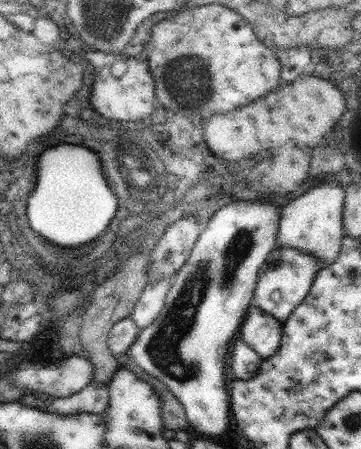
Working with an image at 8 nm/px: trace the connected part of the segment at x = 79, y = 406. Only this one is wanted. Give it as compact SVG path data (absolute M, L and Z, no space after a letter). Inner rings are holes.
M87 384L79 394L71 394L67 398L49 398L49 400L41 400L35 398L31 394L23 394L19 400L19 404L29 406L29 408L37 408L41 412L47 414L55 414L59 412L61 416L73 416L73 414L81 414L87 412L91 416L101 416L107 412L109 406L109 394L105 386L93 386Z

